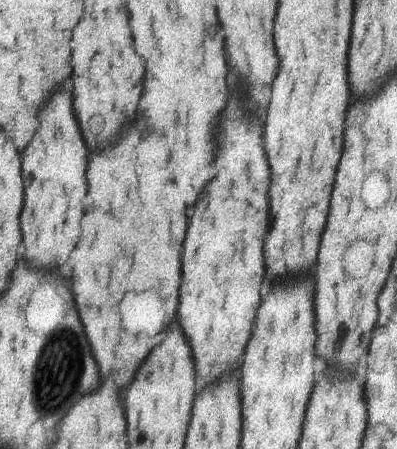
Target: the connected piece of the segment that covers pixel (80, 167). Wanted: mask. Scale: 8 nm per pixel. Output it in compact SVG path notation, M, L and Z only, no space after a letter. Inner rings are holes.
M59 90L45 104L41 126L23 154L23 180L27 182L27 206L23 210L25 256L35 266L63 266L73 248L77 248L83 220L83 198L87 196L87 158L89 148L83 140L81 126L73 110L73 94ZM49 140L49 152L47 152Z

